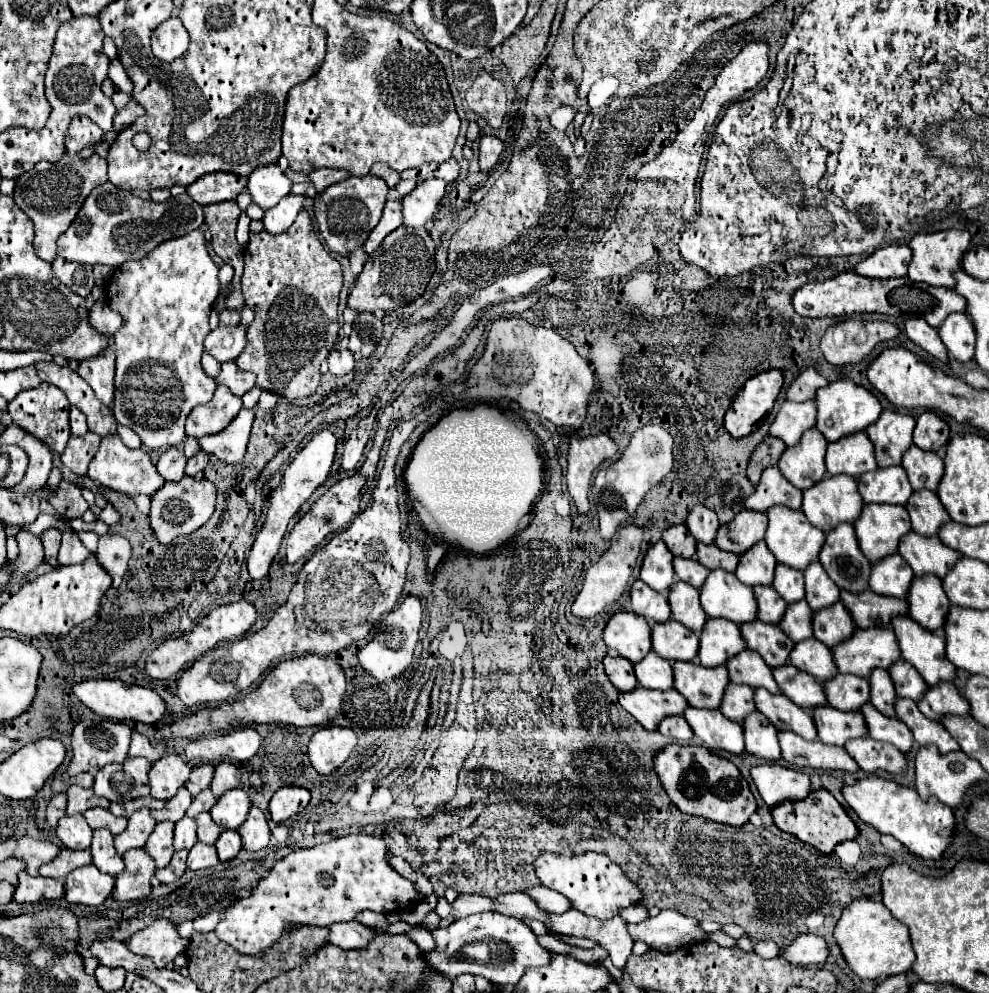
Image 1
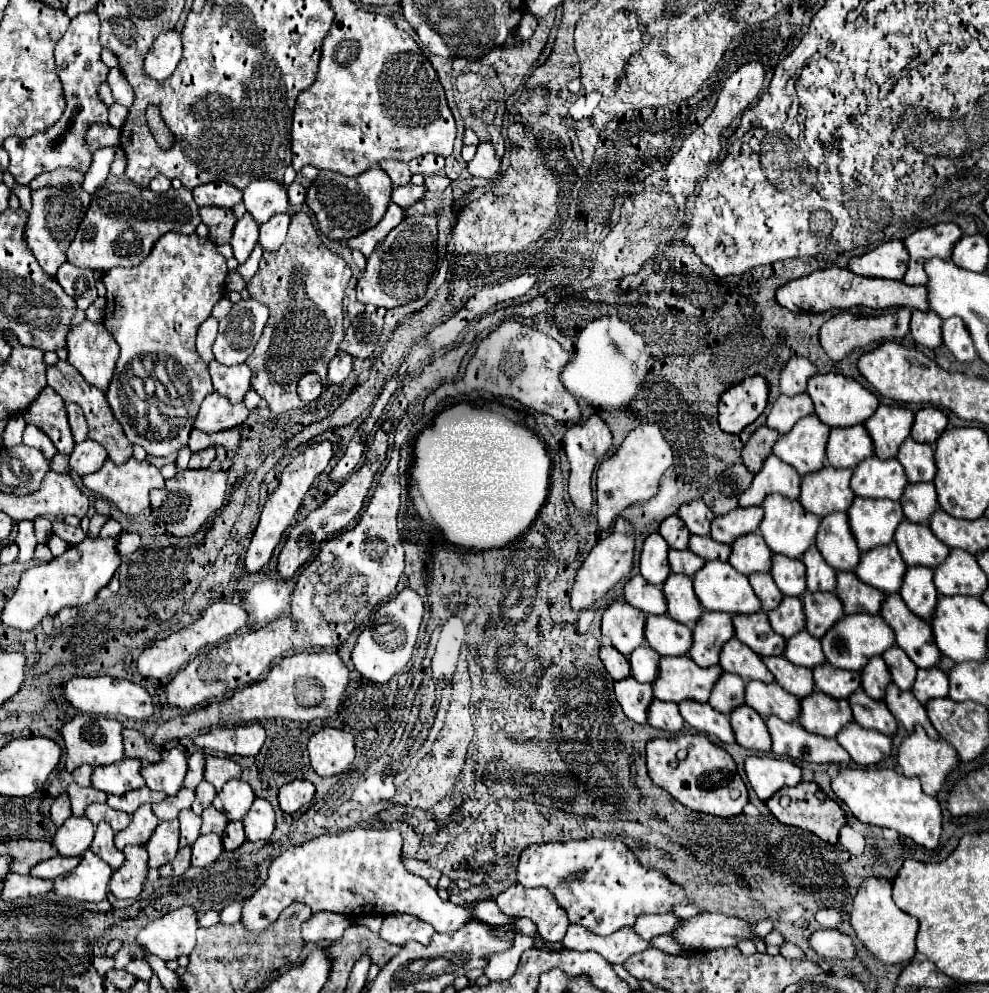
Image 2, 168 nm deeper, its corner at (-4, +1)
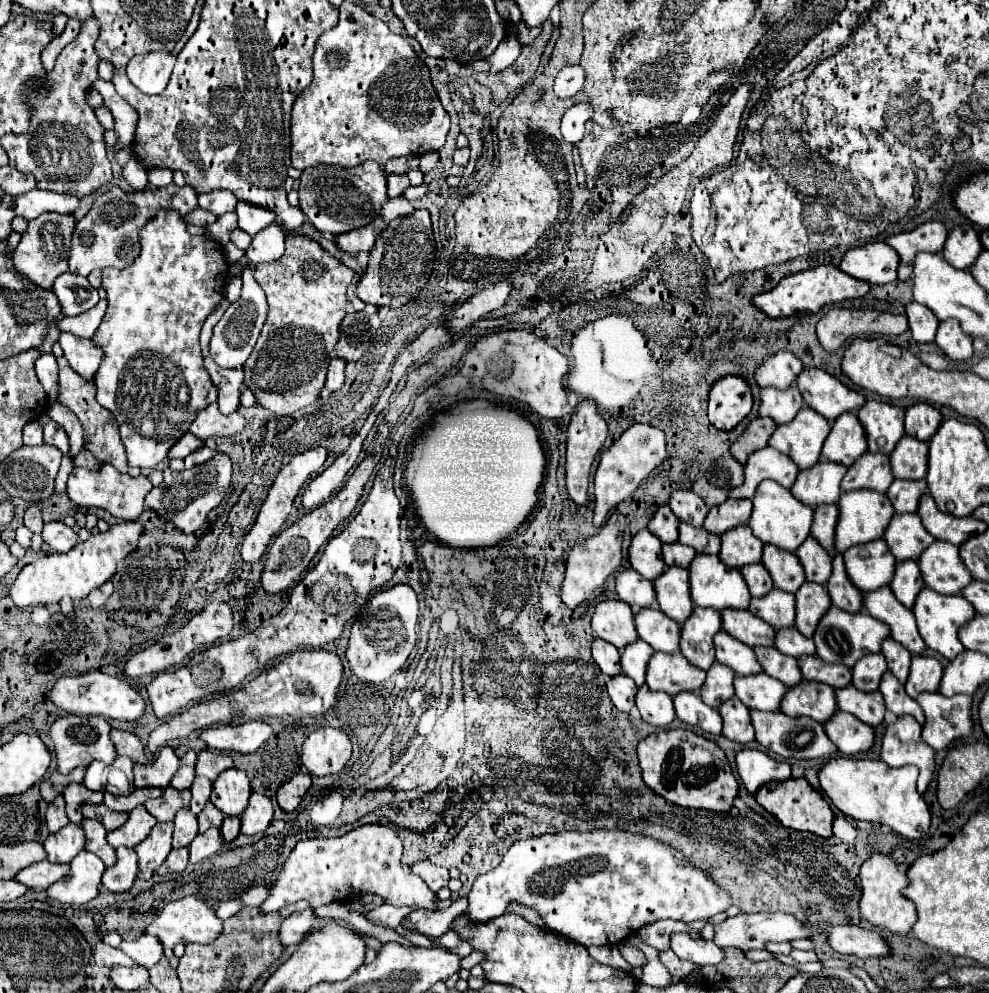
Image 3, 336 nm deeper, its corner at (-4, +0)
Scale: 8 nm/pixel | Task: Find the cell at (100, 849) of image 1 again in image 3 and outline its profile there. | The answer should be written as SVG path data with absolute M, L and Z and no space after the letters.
M82 819L80 827L86 835L86 851L98 855L106 867L112 867L116 863L116 851L106 841L104 825L96 819Z

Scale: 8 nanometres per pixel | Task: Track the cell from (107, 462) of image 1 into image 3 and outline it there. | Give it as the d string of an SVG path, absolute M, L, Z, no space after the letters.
M103 463L94 471L74 467L70 477L68 477L66 495L70 497L72 503L76 503L80 507L100 507L100 509L110 511L118 519L136 521L140 517L140 513L144 511L144 497L150 489L152 489L152 483L148 481L148 477L144 477L144 475L140 475L140 477L122 475L112 465Z

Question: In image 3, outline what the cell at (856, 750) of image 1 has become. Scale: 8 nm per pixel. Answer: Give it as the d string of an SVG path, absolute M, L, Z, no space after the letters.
M840 709L824 723L824 731L838 751L848 757L860 751L868 751L874 743L874 729Z

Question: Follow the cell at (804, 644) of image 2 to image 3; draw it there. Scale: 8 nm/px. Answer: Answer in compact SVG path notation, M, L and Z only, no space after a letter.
M786 627L786 629L778 629L776 631L776 641L774 647L778 651L782 651L784 655L790 657L800 657L800 655L814 655L814 643L812 639L800 635L794 627Z

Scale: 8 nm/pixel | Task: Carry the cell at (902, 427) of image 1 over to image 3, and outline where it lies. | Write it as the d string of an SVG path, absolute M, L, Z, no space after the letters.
M866 401L858 411L858 419L866 429L868 451L890 455L898 439L904 435L904 409L882 401Z

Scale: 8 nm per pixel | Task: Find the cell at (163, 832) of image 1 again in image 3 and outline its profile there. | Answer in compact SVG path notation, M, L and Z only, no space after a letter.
M156 823L150 835L134 847L138 855L138 873L158 869L172 849L172 823Z

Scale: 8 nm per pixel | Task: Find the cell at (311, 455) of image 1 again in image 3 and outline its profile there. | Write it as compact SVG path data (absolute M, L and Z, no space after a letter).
M316 447L316 449L310 449L310 451L298 453L288 465L282 467L282 471L278 473L276 481L272 483L272 487L270 487L270 491L268 491L266 501L262 503L262 507L260 507L260 511L258 511L256 523L252 525L252 529L248 531L248 535L246 535L244 541L242 541L240 553L242 553L242 559L244 559L246 563L254 563L254 561L258 561L258 559L264 555L264 551L266 551L270 539L280 531L282 523L286 521L286 517L288 517L288 513L290 513L290 509L292 509L292 501L294 501L294 497L298 495L300 487L306 483L306 479L308 479L310 475L314 475L314 473L320 471L320 467L324 465L324 461L326 461L326 449L324 449L324 447Z

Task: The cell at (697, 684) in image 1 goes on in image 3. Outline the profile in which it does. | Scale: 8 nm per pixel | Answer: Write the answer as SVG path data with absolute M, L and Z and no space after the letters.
M678 651L654 653L648 661L646 685L652 691L676 695L680 691L698 691L704 685L706 671L692 667Z

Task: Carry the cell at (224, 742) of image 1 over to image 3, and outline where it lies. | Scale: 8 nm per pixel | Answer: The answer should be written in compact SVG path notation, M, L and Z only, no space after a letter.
M248 721L242 725L226 725L226 727L206 729L200 735L200 739L212 749L254 753L270 735L272 735L272 727L268 723Z

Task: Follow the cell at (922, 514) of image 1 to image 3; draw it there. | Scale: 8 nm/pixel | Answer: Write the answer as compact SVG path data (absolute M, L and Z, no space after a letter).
M896 479L886 495L892 501L896 513L916 513L920 495L926 491L926 481L902 481Z

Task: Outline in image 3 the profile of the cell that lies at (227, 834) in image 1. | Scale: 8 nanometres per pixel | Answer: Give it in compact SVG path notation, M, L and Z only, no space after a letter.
M226 817L226 819L222 821L220 833L222 833L222 839L224 839L226 843L234 841L234 839L238 837L238 833L240 833L240 817Z

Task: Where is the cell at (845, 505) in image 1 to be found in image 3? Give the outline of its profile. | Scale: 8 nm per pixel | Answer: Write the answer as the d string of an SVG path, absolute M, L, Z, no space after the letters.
M818 461L816 465L798 471L792 495L802 503L816 507L820 503L836 503L840 497L840 481L846 467L832 461Z

